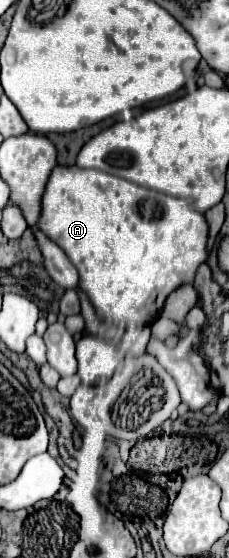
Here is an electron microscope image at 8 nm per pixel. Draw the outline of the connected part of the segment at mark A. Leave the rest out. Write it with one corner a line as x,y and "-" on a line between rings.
56,165
52,169
42,195
38,229
64,249
70,263
76,265
80,289
88,293
98,317
114,325
146,325
146,321
158,317
166,297
182,283
192,283
198,265
208,257
208,225
204,215
192,209
190,201
162,195
100,169
80,169
78,165

